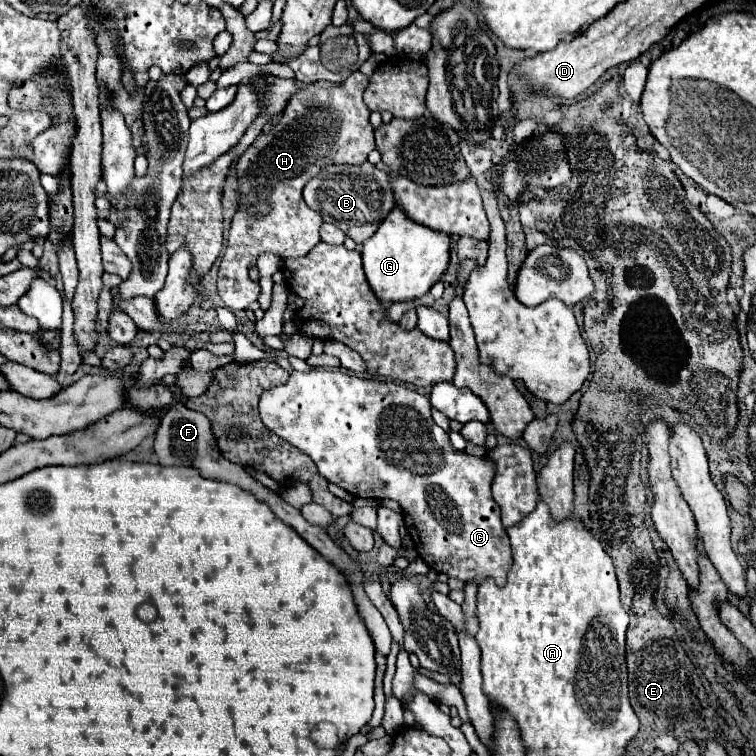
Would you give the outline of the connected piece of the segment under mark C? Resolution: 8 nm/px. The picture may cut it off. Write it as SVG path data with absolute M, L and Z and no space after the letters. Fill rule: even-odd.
M311 369L307 373L301 373L301 371L291 371L291 377L287 383L275 387L275 389L269 389L261 395L261 401L259 401L259 413L261 413L261 419L263 419L263 425L273 431L277 437L285 439L287 443L295 445L297 449L301 449L303 453L307 453L313 463L317 465L319 473L343 487L345 491L349 491L353 497L363 497L363 499L393 499L401 505L403 509L403 517L405 517L405 527L409 531L409 537L411 541L415 543L415 551L419 553L419 557L431 567L435 569L437 573L447 573L449 577L457 577L461 581L471 581L475 579L477 583L481 583L483 579L487 577L495 577L495 581L499 581L499 585L503 585L505 581L505 575L513 563L511 559L511 547L509 547L509 539L507 539L507 533L503 531L503 525L501 525L501 515L499 515L499 505L493 501L491 497L491 479L493 479L493 465L487 457L473 457L473 455L467 455L463 451L455 451L451 447L451 441L449 441L449 435L435 425L433 417L431 417L431 403L425 395L405 387L405 385L399 385L399 383L391 383L391 381L379 381L379 379L365 379L365 377L357 377L357 375L347 375L347 373L339 373L339 371L327 371L327 369Z

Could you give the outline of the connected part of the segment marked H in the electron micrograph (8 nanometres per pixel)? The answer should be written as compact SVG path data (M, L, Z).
M355 71L341 83L323 81L303 87L299 95L291 99L281 121L269 135L259 135L237 161L239 199L245 199L249 207L265 199L269 211L265 215L251 215L249 209L241 205L231 219L227 249L217 277L217 291L229 309L247 309L257 301L261 289L249 279L247 271L257 263L261 253L271 251L281 259L303 257L321 241L319 227L323 219L305 205L303 187L323 167L337 163L361 165L375 149L373 127L369 123L371 111L361 99L367 83L369 77Z

